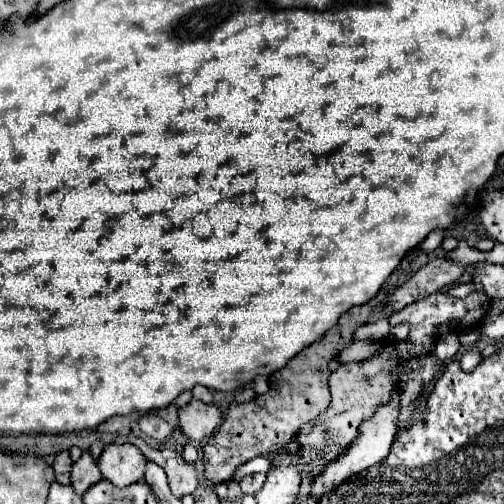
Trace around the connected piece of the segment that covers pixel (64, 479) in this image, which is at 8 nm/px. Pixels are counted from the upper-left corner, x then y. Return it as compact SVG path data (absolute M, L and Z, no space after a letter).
M61 451L55 461L53 461L53 469L55 469L55 475L57 475L57 481L61 485L67 485L69 483L69 471L71 471L71 457L69 457L69 451Z

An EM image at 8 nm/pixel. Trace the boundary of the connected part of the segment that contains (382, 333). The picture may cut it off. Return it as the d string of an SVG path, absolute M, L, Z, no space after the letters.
M379 319L379 321L375 321L375 323L367 323L367 325L361 325L355 333L353 333L353 339L355 341L365 341L365 339L375 339L375 341L379 341L379 339L385 339L385 337L389 337L387 335L387 329L389 329L391 325L387 323L387 319Z

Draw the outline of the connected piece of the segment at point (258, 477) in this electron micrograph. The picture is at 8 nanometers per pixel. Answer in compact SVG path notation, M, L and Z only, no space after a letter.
M255 473L255 475L245 477L239 485L241 485L241 491L243 491L243 493L247 493L247 495L255 495L255 493L261 489L263 481L265 481L265 473Z

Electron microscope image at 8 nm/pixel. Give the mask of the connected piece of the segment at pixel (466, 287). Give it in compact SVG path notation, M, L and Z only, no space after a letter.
M457 283L457 285L451 285L447 293L449 293L451 297L463 299L463 297L467 297L467 295L469 295L473 289L475 289L475 287L473 287L473 283Z

